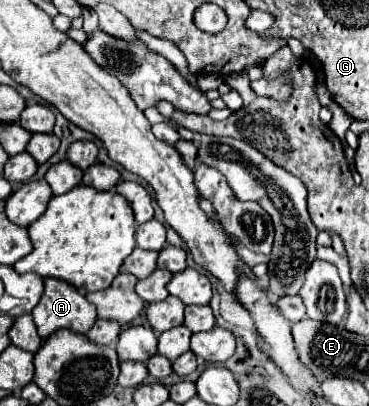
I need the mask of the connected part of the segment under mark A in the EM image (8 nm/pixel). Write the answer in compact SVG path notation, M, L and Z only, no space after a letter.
M45 278L45 292L31 314L41 338L47 338L59 328L87 334L97 320L95 306L73 286L57 278Z

